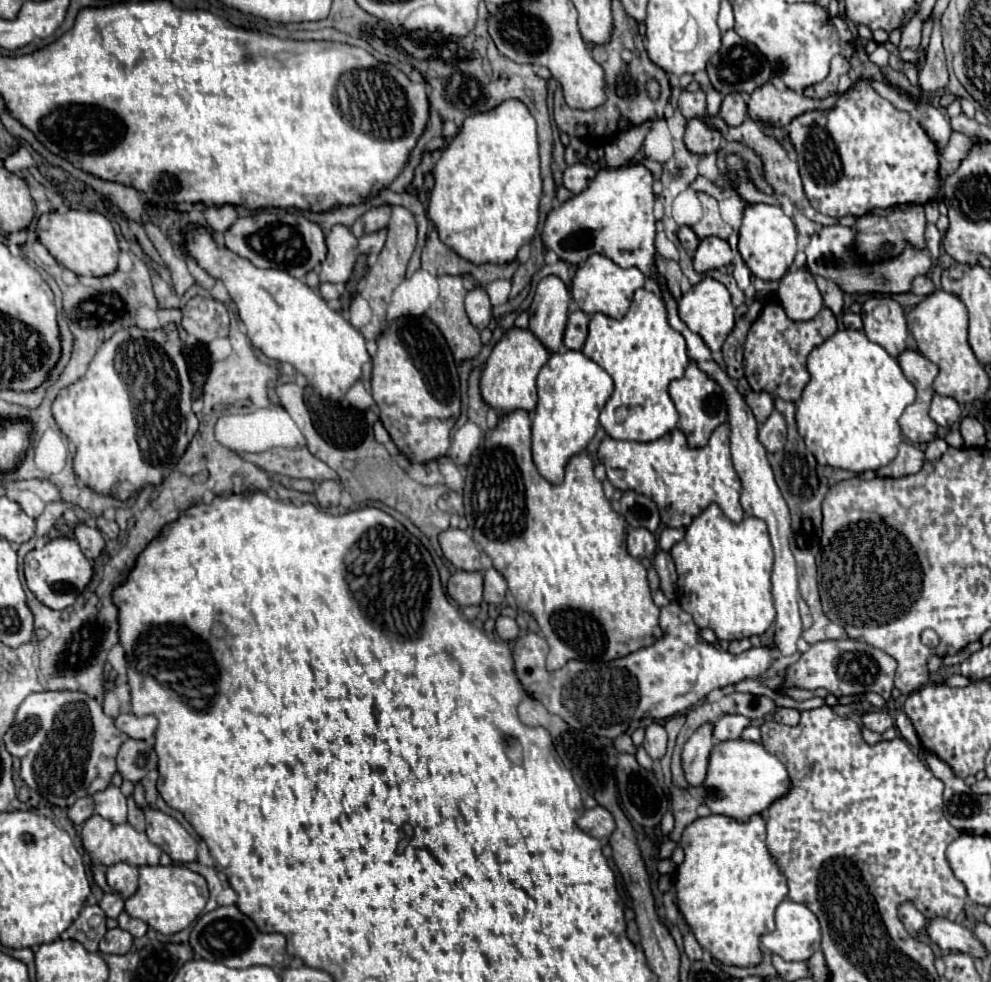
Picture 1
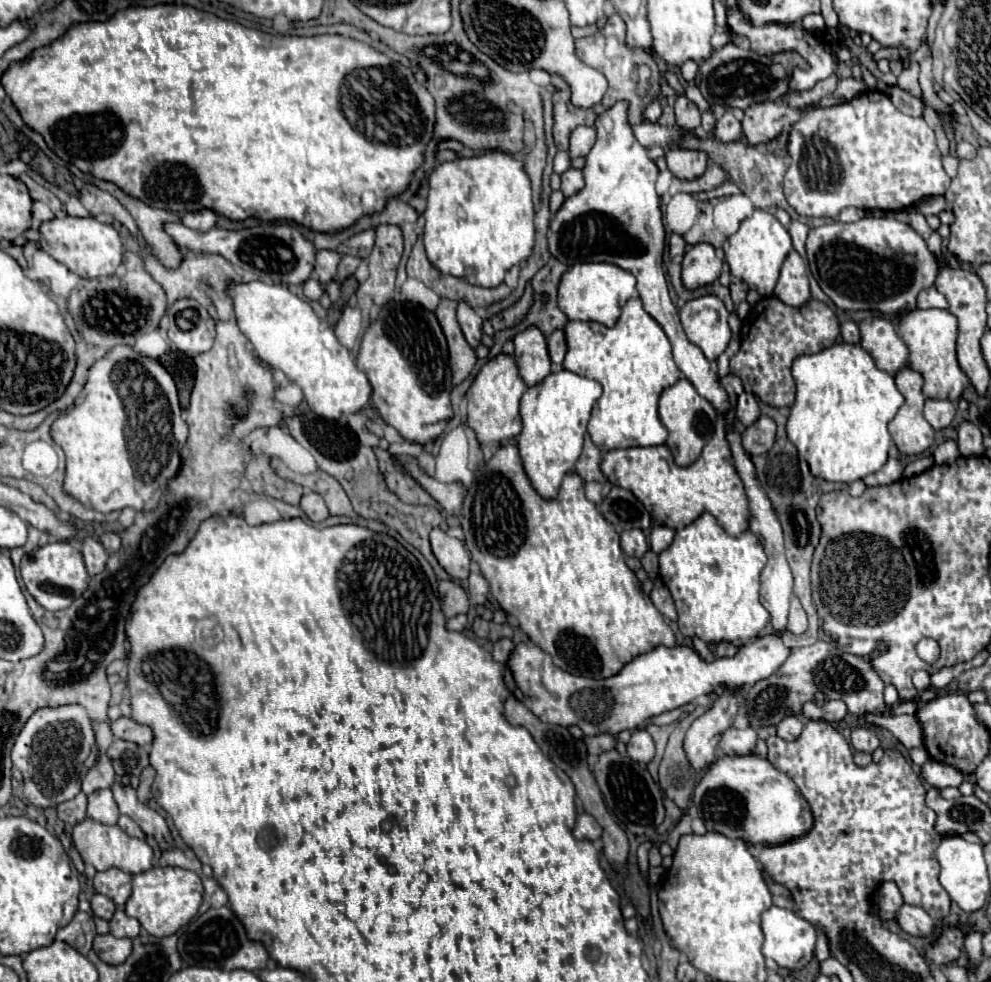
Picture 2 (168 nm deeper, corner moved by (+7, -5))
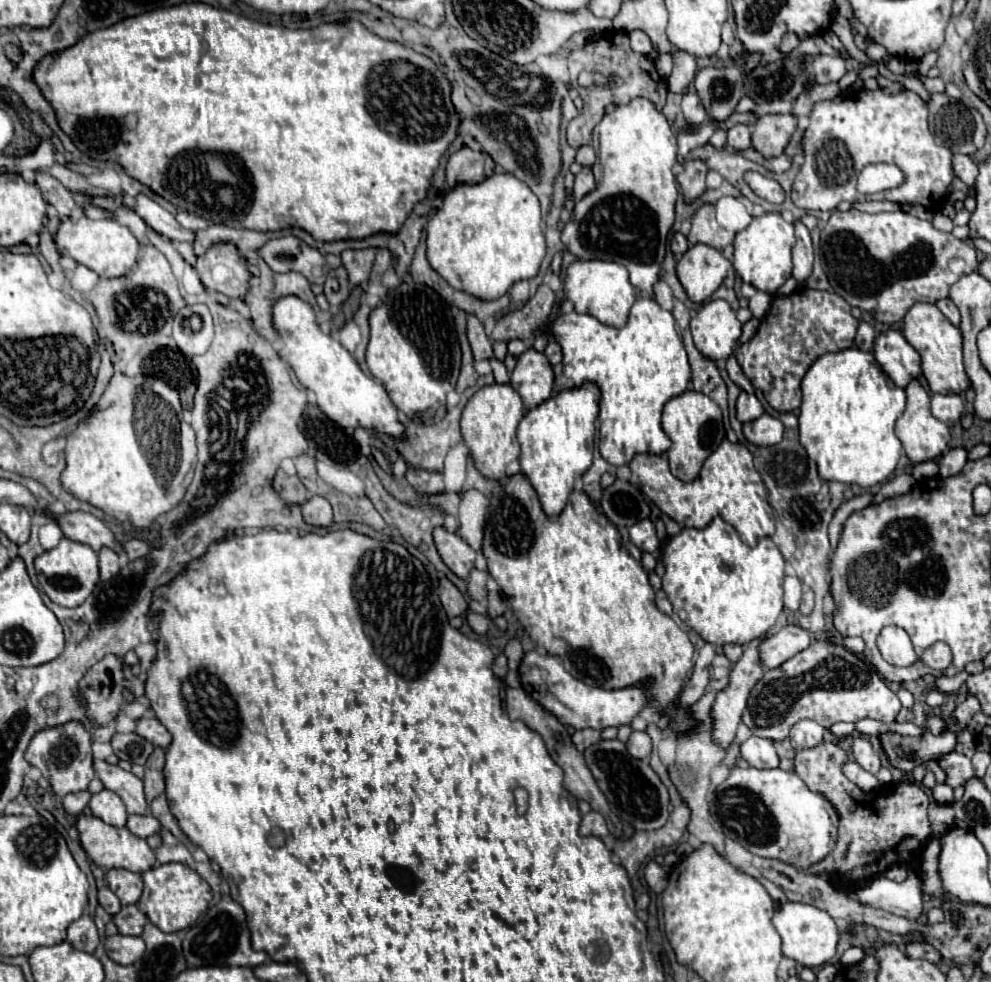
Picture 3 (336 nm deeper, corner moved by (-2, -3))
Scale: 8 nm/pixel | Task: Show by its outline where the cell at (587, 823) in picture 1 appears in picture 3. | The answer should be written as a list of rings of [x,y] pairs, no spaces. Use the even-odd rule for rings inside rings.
[[[588,812],[586,816],[582,816],[580,834],[584,834],[584,836],[598,836],[598,838],[608,836],[606,818],[602,814],[598,814],[598,812]]]

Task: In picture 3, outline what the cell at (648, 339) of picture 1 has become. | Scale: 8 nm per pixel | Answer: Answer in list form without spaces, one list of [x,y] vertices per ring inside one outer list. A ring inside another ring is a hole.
[[[642,296],[634,302],[630,308],[630,318],[624,328],[612,328],[606,324],[600,324],[590,314],[578,314],[578,312],[564,312],[556,318],[552,326],[552,336],[556,342],[560,342],[564,350],[564,358],[560,364],[554,366],[556,374],[556,386],[554,394],[566,388],[576,388],[582,382],[596,382],[602,390],[600,398],[600,454],[606,462],[614,466],[624,466],[632,460],[634,454],[650,452],[650,454],[664,454],[672,440],[662,428],[662,408],[672,398],[682,394],[686,388],[690,388],[690,366],[686,358],[686,350],[682,344],[682,338],[676,332],[674,318],[670,312],[662,310],[652,298]]]

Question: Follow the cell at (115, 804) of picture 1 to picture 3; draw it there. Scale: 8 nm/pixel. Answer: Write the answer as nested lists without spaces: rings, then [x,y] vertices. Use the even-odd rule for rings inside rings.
[[[102,790],[94,794],[90,800],[90,812],[116,828],[122,828],[128,818],[124,802],[120,802],[120,796],[112,794],[112,790]]]

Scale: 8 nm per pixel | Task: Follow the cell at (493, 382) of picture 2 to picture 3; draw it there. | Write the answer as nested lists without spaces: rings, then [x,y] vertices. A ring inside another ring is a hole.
[[[488,384],[482,386],[466,404],[460,420],[462,438],[468,442],[470,456],[476,462],[476,468],[488,476],[502,480],[506,478],[506,466],[518,458],[520,444],[516,438],[516,428],[524,416],[524,402],[512,384]]]

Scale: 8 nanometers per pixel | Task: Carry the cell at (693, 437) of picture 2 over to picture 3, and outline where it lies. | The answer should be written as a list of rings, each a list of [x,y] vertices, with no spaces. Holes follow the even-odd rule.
[[[686,390],[680,396],[674,396],[666,402],[662,412],[662,428],[670,436],[672,446],[666,452],[670,470],[678,478],[684,478],[684,482],[690,482],[700,472],[704,460],[716,446],[724,440],[724,424],[722,424],[722,410],[716,402],[712,402],[706,394],[700,394],[696,390]]]

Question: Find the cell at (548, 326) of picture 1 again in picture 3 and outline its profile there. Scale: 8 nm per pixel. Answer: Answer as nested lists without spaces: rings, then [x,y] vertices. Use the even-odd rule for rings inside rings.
[[[528,348],[524,354],[520,354],[510,382],[516,386],[516,390],[520,390],[524,406],[532,408],[536,402],[544,402],[544,398],[552,396],[554,368],[544,352]]]

